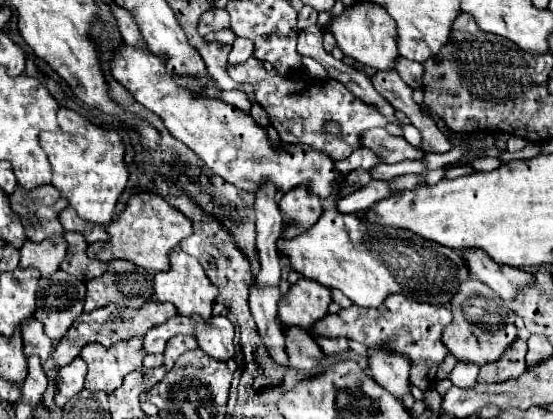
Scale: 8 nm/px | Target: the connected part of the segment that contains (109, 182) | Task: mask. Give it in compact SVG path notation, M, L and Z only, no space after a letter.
M70 109L58 111L58 125L60 129L56 133L40 133L40 147L52 165L52 185L64 199L68 199L70 207L76 209L80 219L98 225L110 223L114 205L128 181L128 171L124 165L124 143L116 133L88 123L86 117Z

